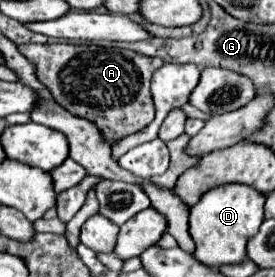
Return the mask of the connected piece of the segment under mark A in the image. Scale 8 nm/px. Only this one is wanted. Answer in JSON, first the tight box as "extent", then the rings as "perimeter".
{"extent":[19,45,163,143],"perimeter":[[[19,45],[19,51],[37,65],[39,81],[51,91],[53,99],[75,117],[87,119],[97,125],[99,133],[107,143],[117,143],[127,135],[143,131],[155,117],[153,97],[149,91],[151,75],[163,65],[159,57],[139,55],[135,51],[119,49],[119,47],[97,47],[97,45]]]}

